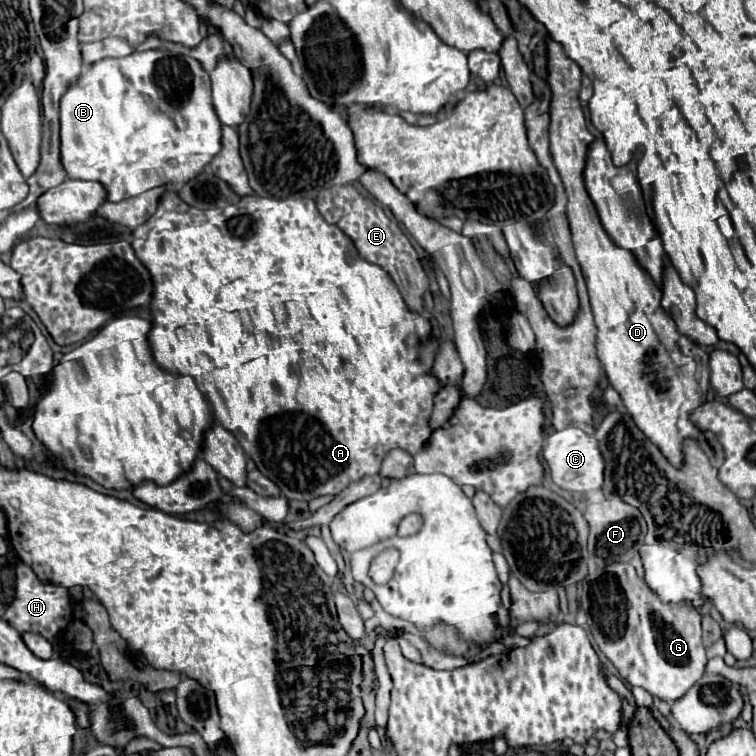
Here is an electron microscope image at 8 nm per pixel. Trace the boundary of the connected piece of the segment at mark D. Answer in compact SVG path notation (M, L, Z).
M552 38L546 40L546 52L548 52L548 86L552 90L552 100L550 100L550 154L552 160L560 172L560 178L566 188L568 196L568 206L566 206L566 216L568 224L572 230L572 242L576 250L576 260L582 268L588 296L590 296L590 306L592 314L596 320L598 328L598 340L596 340L596 350L598 358L602 362L602 368L612 384L622 396L622 402L630 416L634 418L636 426L660 448L660 452L670 460L670 464L680 466L682 464L682 440L688 436L700 436L700 430L690 422L690 412L706 402L706 392L710 386L710 366L708 366L708 354L696 346L688 336L680 334L674 320L660 308L660 298L662 290L654 284L654 280L638 266L636 258L632 252L618 248L608 234L604 232L600 218L596 214L596 208L592 200L586 194L582 172L584 172L584 162L586 162L586 152L588 144L594 140L594 136L586 128L586 118L578 100L580 92L580 80L582 72L580 66L570 60L564 52L564 48L554 42Z

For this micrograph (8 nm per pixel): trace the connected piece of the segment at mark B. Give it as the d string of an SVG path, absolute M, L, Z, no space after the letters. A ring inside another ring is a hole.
M158 48L158 50L144 50L144 52L134 52L124 58L108 58L108 60L98 60L96 64L90 64L86 70L82 70L80 78L68 92L60 98L60 162L64 164L64 170L68 178L78 178L78 180L94 180L100 182L106 188L106 200L108 202L120 202L130 196L138 196L150 188L164 186L164 184L182 184L192 180L192 176L198 176L202 168L220 152L220 132L222 124L216 116L216 110L212 106L212 94L210 94L210 78L206 70L200 66L198 60Z

